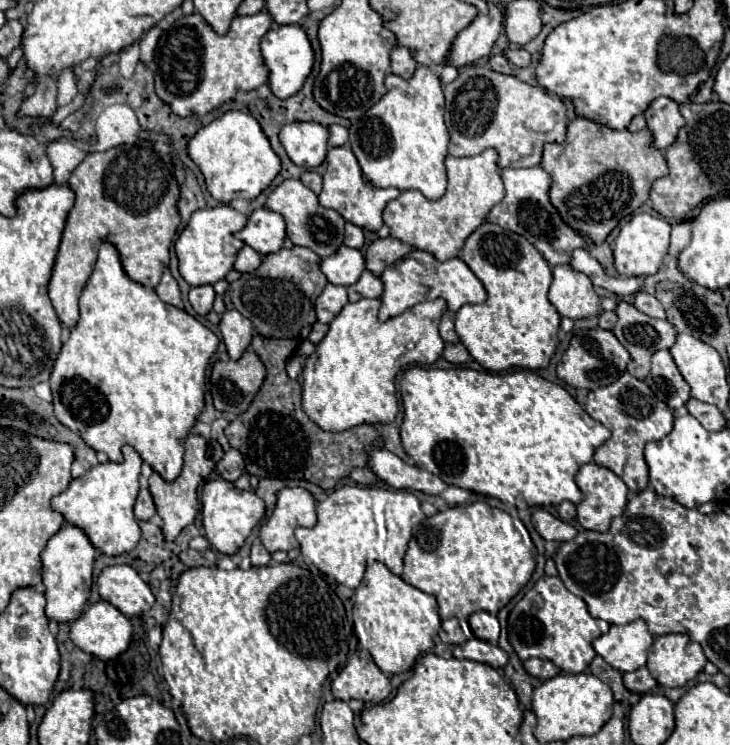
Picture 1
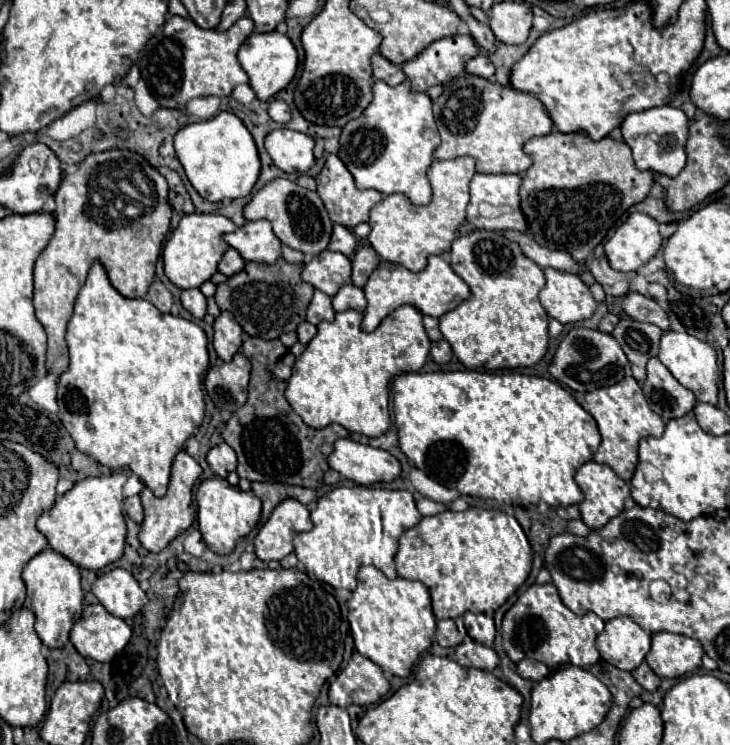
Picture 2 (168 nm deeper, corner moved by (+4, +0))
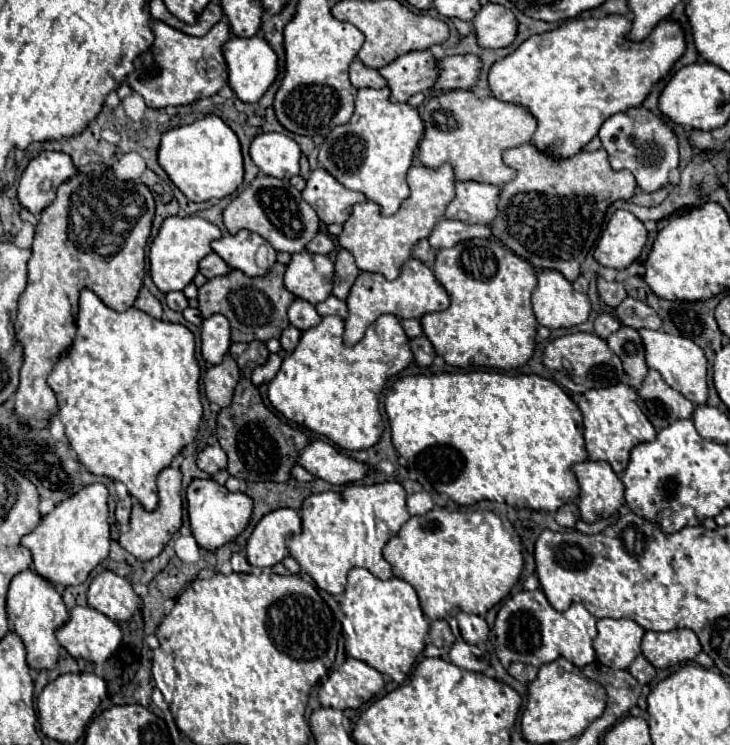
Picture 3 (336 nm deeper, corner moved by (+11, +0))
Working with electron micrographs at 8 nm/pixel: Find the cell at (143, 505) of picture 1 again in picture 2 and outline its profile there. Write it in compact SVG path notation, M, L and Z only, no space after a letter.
M130 496L130 498L126 498L124 510L126 510L128 518L132 518L132 520L138 522L138 524L142 524L142 520L144 520L144 508L142 508L142 502L140 502L140 496Z

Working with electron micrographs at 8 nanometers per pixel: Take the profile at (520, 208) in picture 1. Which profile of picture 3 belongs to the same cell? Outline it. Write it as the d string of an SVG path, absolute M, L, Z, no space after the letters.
M457 182L455 198L445 210L445 218L465 224L489 224L497 214L497 186L481 182Z

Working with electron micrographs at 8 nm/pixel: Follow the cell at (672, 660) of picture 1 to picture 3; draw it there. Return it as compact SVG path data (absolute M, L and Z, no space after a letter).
M687 628L647 632L641 642L641 652L655 668L667 668L679 662L695 660L695 656L701 652L701 644L695 632Z

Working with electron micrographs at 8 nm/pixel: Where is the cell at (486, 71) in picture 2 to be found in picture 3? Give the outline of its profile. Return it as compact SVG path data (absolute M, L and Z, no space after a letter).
M447 56L437 62L437 80L431 90L469 90L477 82L481 60L477 56Z

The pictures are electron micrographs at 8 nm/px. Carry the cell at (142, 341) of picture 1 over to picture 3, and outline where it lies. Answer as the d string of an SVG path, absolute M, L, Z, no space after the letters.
M83 290L81 298L79 298L79 318L77 318L77 336L69 348L69 352L65 352L55 370L49 374L47 378L49 388L55 392L57 402L59 402L59 418L65 426L65 436L69 440L69 446L75 450L79 462L95 476L107 476L113 482L123 482L127 486L129 496L133 496L145 510L155 510L159 504L157 498L157 474L167 468L171 464L171 460L189 444L193 442L201 416L203 416L203 408L199 402L199 366L195 362L195 336L181 324L171 324L171 322L163 322L163 320L155 320L149 318L145 312L137 310L137 308L129 308L125 312L115 312L111 308L107 308L97 294L93 294L91 290Z

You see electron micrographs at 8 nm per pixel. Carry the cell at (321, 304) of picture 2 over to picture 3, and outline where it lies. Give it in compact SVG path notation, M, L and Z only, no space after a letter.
M299 298L291 304L291 308L287 310L287 316L289 316L291 326L299 330L309 330L321 322L321 316L315 312L315 306Z

